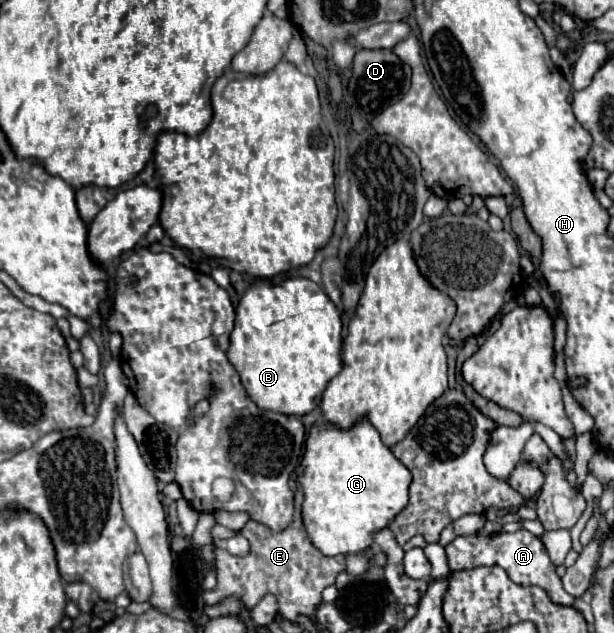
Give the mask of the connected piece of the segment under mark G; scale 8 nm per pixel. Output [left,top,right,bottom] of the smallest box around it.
[298,418,410,556]

